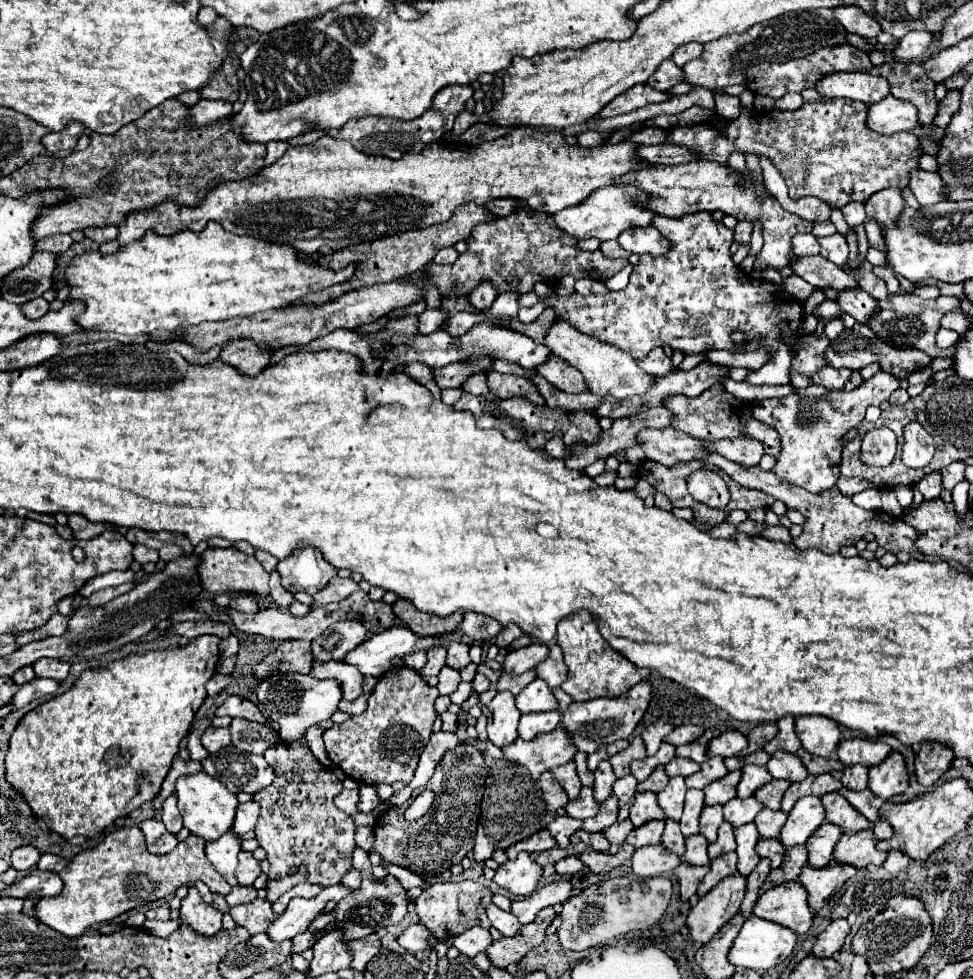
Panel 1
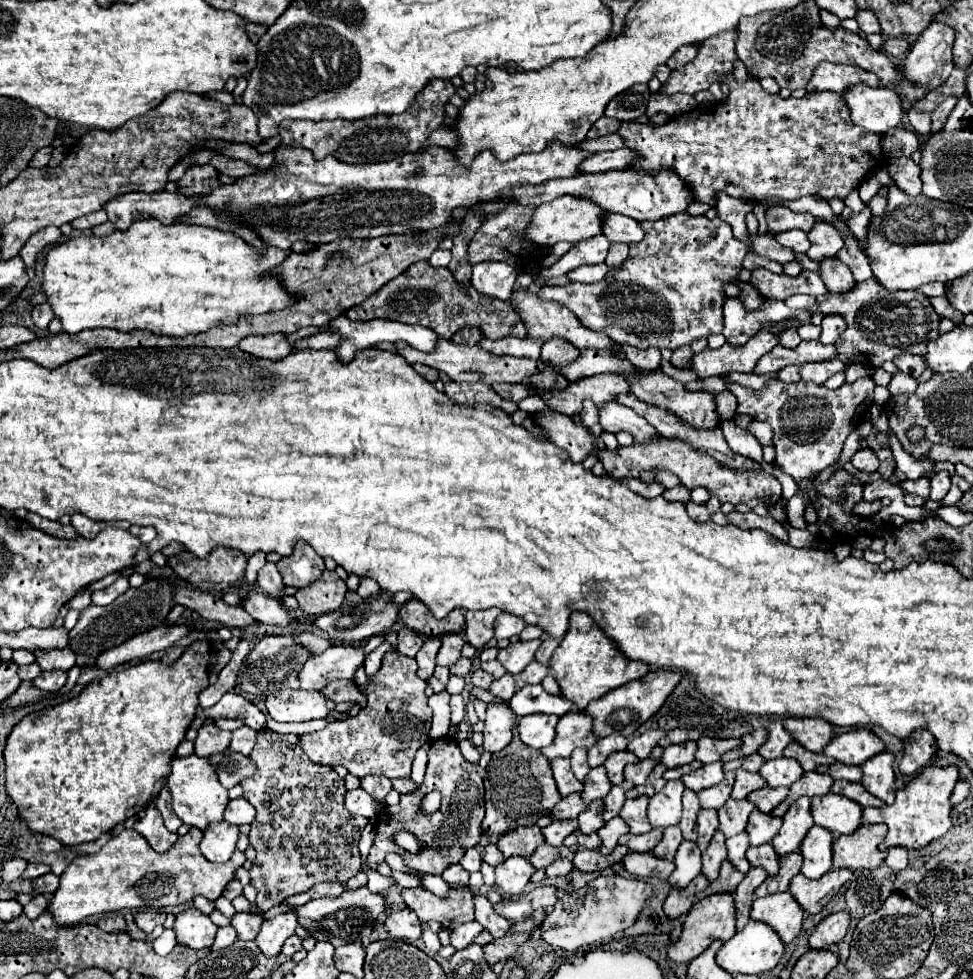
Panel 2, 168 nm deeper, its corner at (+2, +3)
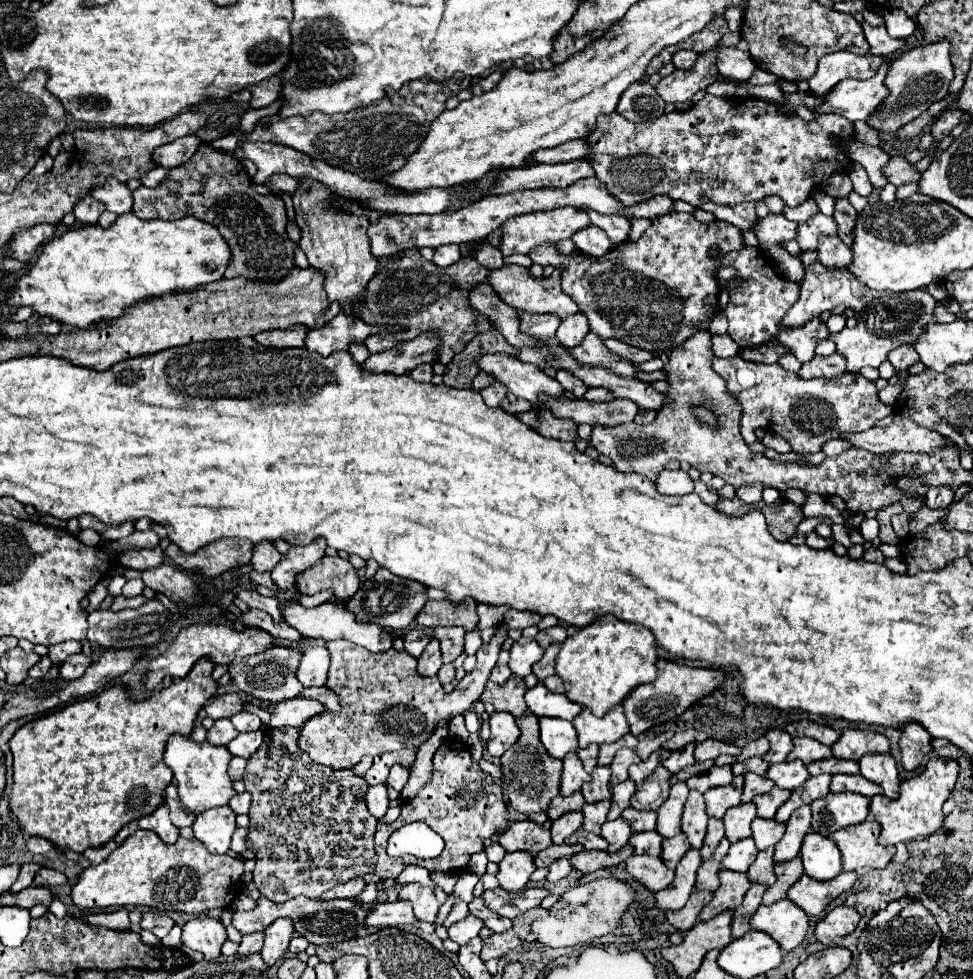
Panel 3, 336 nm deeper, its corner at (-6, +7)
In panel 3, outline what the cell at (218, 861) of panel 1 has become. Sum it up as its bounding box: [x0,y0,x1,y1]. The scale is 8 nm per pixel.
[193,808,237,854]

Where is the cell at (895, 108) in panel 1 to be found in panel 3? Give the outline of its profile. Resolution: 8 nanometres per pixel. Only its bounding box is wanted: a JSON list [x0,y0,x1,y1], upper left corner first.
[821,59,890,122]

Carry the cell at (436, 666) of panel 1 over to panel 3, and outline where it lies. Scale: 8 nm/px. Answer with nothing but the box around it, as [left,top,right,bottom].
[417,638,441,676]

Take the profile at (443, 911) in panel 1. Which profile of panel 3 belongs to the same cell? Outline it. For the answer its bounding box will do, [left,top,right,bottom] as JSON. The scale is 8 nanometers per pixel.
[399,884,437,924]

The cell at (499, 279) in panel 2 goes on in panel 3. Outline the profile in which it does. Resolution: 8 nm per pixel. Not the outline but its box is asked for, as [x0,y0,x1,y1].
[473,242,505,270]

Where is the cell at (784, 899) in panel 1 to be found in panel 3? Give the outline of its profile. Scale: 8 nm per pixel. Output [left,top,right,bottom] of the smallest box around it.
[751,900,809,952]

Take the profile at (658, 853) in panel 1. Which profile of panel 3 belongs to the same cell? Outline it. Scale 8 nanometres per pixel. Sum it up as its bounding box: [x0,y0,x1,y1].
[627,854,675,892]

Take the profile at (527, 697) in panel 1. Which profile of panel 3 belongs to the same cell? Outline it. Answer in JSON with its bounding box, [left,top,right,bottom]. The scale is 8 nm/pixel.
[525,682,581,720]

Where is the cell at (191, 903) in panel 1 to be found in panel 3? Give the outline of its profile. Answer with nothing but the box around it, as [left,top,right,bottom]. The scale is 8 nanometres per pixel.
[183,916,227,960]

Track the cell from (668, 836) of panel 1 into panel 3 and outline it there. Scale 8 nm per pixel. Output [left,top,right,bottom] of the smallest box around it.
[663,832,691,870]

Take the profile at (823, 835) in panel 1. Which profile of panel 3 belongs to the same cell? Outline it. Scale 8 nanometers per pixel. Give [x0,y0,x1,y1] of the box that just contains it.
[801,832,841,880]

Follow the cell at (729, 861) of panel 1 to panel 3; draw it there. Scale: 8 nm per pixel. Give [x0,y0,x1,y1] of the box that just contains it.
[699,868,751,920]

